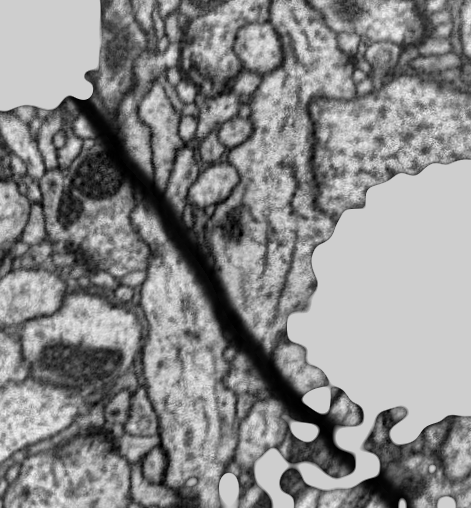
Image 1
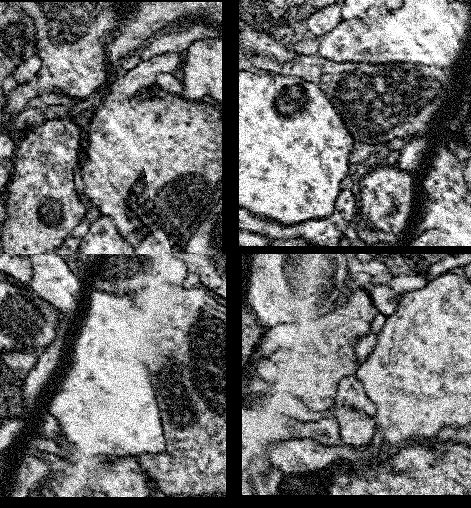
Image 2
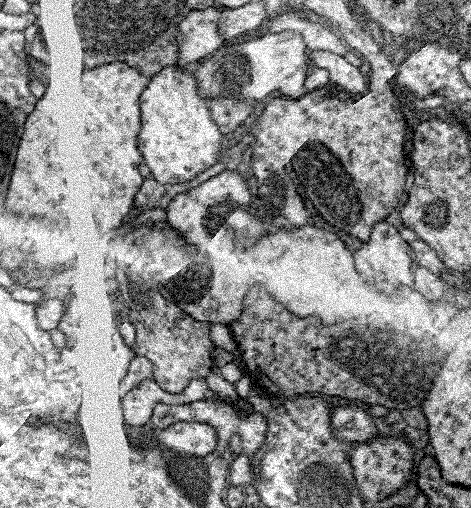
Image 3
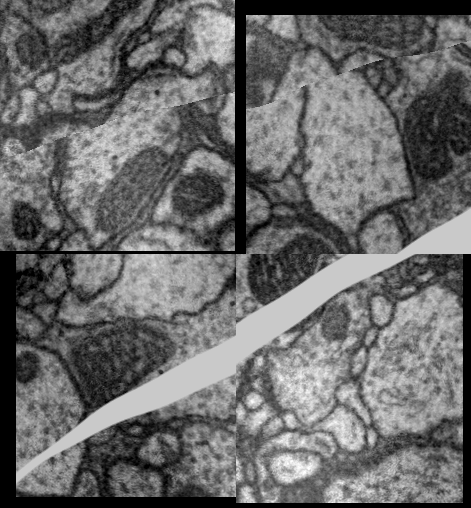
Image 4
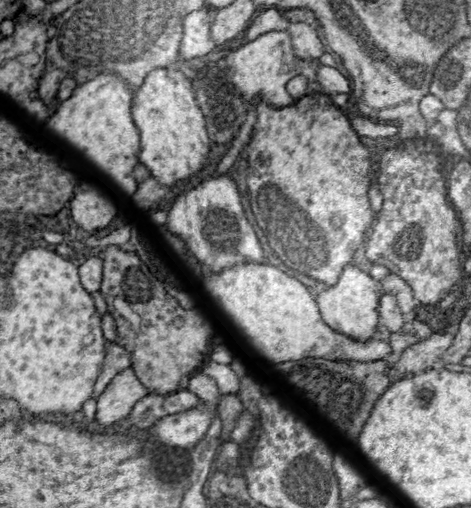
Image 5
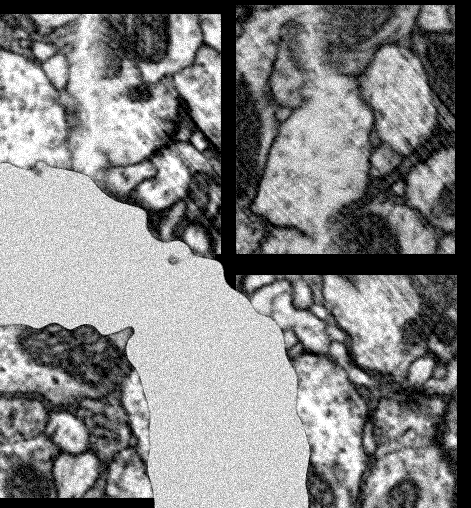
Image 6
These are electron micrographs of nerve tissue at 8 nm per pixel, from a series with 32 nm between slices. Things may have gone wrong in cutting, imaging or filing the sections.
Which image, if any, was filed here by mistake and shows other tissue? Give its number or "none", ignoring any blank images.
1

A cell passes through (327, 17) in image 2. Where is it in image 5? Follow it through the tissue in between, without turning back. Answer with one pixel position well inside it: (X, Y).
(390, 315)

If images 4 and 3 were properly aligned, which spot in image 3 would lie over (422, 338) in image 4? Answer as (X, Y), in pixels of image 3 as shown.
(3, 346)

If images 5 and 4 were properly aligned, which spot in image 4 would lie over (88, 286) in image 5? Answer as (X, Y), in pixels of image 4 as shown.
(383, 322)

